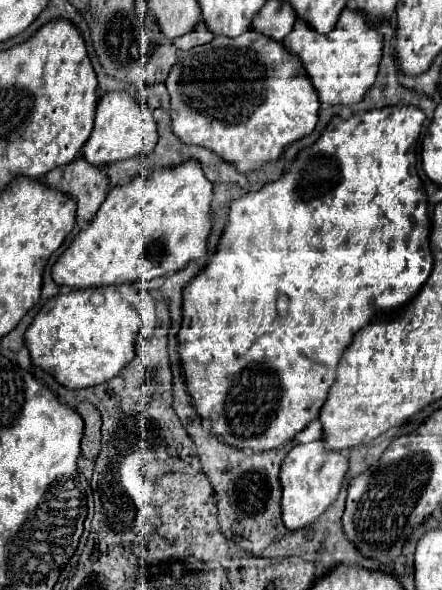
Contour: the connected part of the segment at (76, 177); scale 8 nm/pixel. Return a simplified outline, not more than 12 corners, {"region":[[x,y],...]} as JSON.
{"region":[[83,157],[43,183],[77,199],[93,219],[109,189],[107,173]]}

